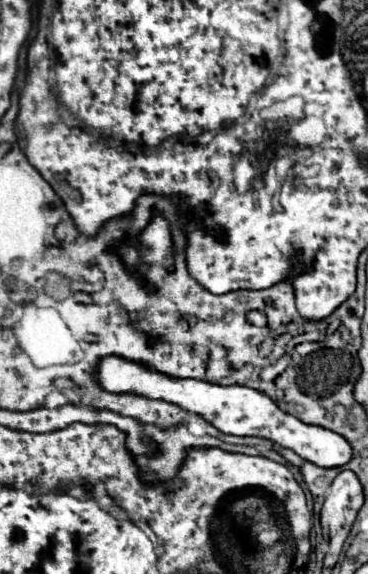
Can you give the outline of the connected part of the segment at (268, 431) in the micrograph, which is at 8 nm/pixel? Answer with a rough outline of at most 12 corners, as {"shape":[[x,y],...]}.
{"shape":[[121,356],[111,394],[177,404],[223,434],[259,436],[321,468],[351,460],[343,436],[303,424],[247,386],[171,378]]}

